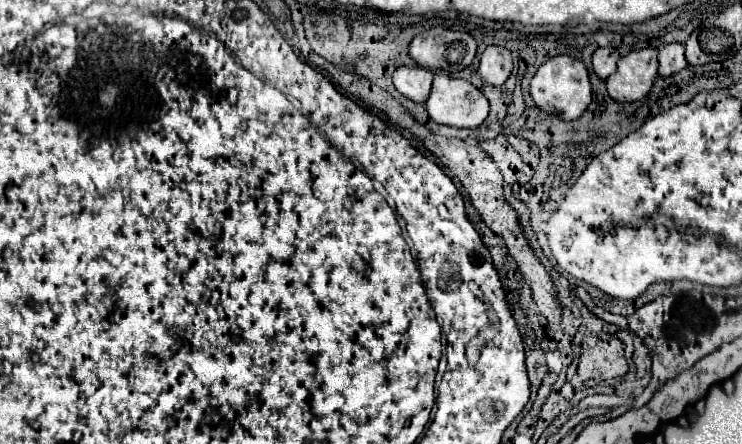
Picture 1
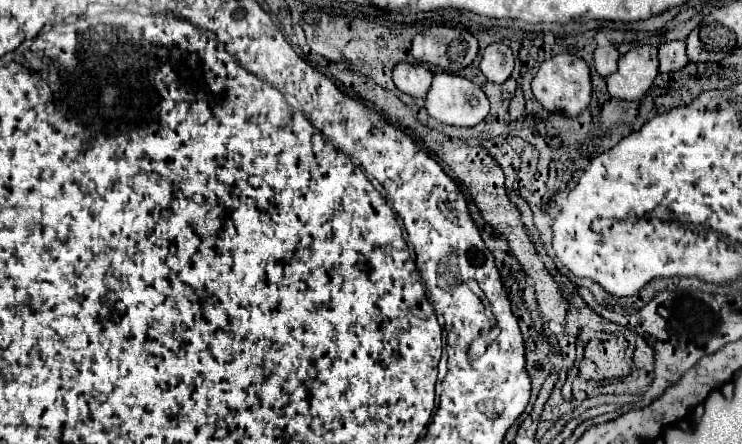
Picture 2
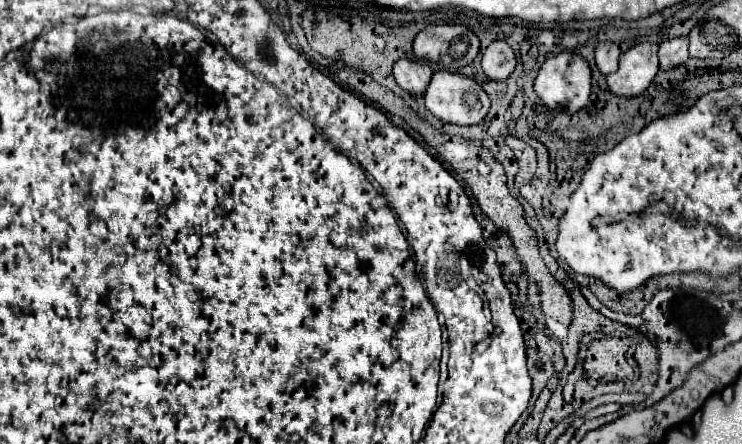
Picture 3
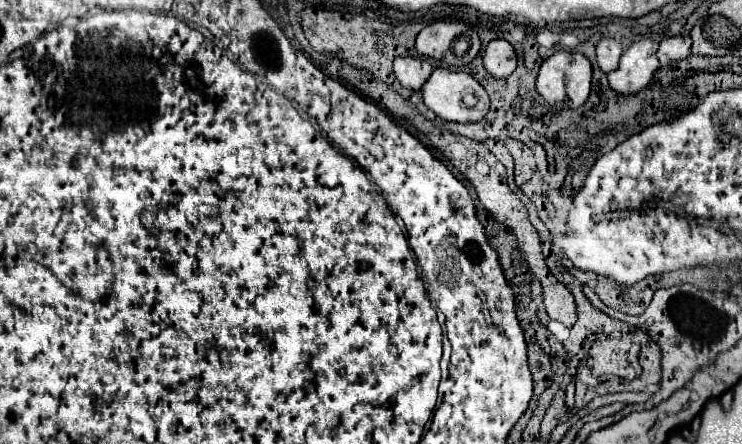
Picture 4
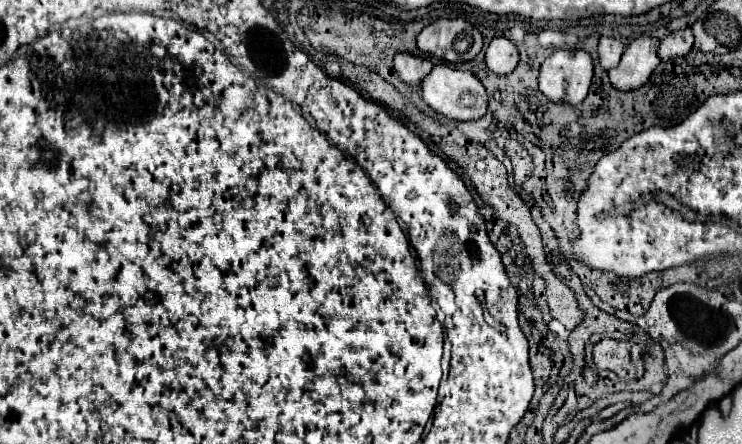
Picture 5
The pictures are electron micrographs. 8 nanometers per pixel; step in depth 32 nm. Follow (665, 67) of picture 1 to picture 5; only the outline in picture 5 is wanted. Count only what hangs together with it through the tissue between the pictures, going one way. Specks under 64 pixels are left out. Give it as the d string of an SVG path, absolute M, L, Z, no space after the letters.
M686 28L686 30L678 30L678 32L666 36L666 38L660 42L658 56L660 56L662 62L666 62L668 58L684 56L684 54L690 52L692 42L694 42L694 36L692 36L692 30L690 30L690 28Z

